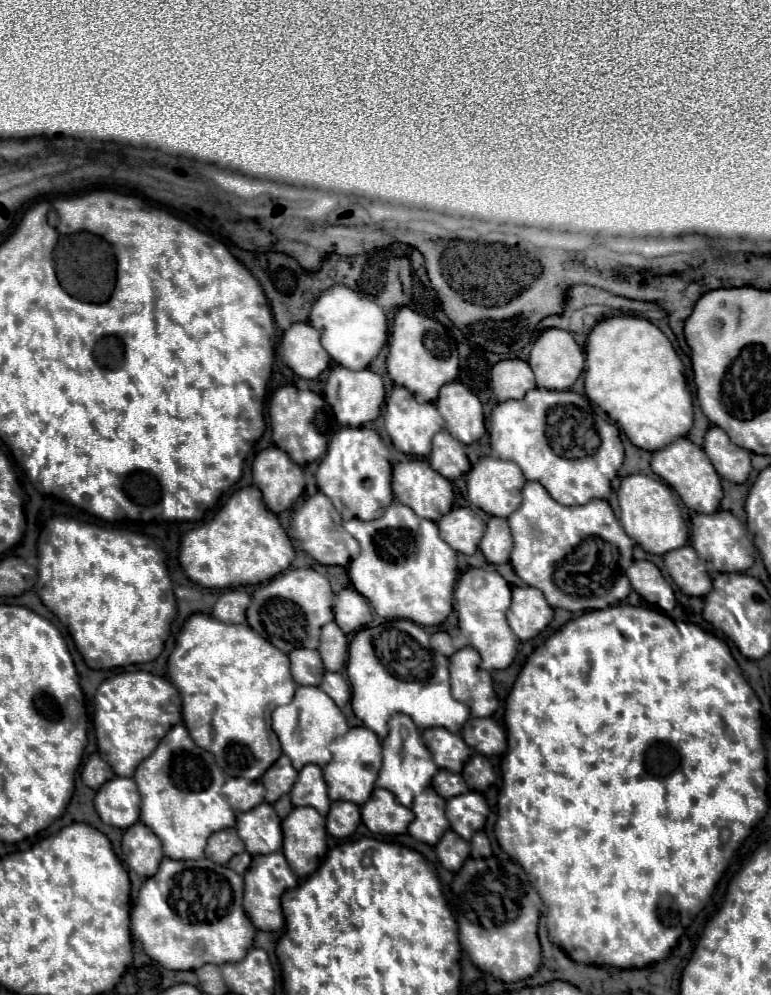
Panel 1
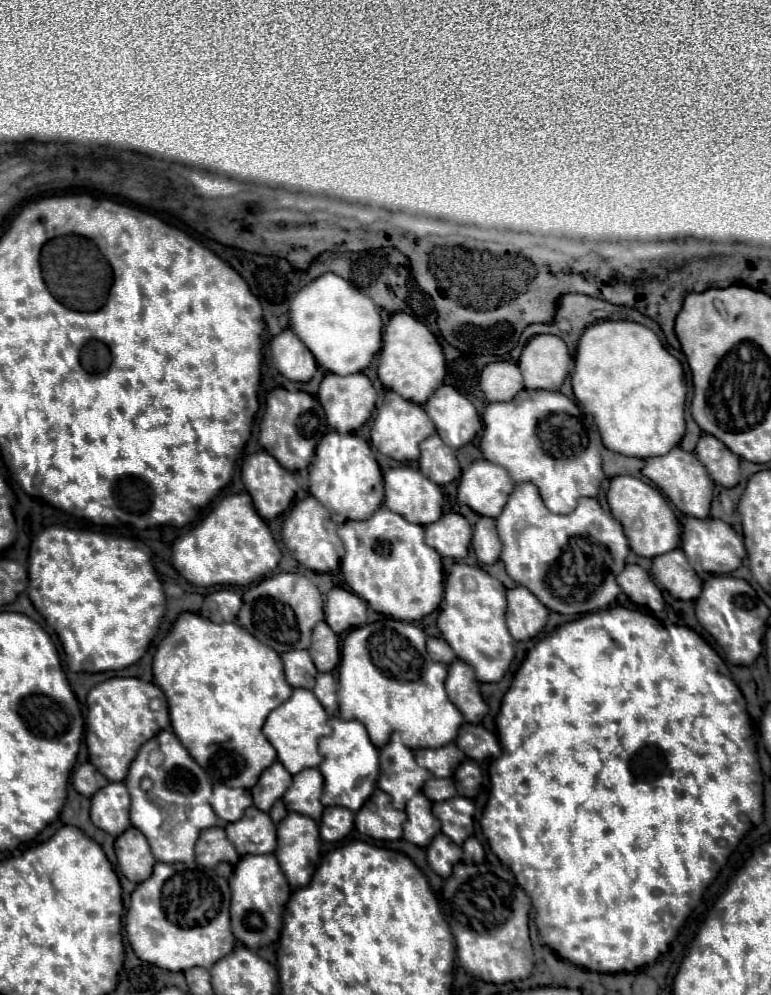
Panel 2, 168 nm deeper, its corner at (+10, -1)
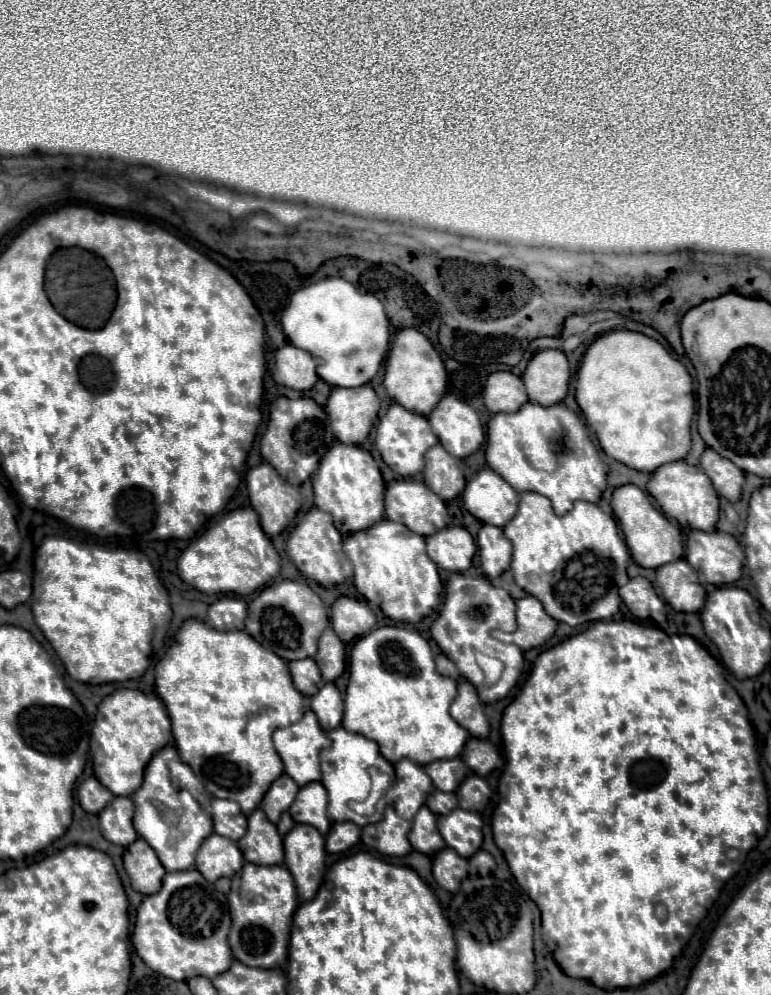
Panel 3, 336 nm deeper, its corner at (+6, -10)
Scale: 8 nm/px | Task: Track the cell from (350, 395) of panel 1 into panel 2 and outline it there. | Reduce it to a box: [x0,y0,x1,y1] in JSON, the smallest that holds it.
[317,373,377,433]

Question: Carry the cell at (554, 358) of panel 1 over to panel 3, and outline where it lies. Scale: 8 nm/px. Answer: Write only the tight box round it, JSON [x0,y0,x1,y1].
[523,350,569,406]

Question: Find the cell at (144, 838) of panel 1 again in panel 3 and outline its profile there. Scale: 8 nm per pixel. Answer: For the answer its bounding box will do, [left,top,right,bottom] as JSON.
[123,838,165,894]

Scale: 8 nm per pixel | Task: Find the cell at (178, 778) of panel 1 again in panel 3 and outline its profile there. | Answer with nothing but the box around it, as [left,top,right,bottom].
[131,746,217,872]

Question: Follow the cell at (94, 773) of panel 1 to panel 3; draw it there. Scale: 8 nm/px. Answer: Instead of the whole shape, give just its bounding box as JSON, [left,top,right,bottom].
[77,776,115,814]

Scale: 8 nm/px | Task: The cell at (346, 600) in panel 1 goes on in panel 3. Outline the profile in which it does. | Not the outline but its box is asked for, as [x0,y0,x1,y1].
[331,596,375,642]

